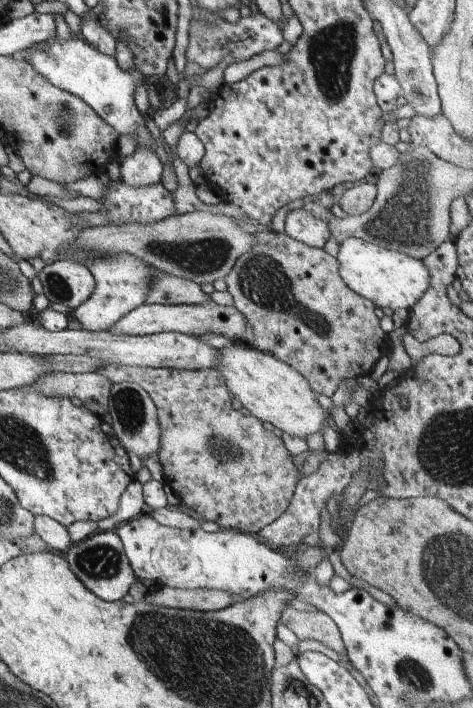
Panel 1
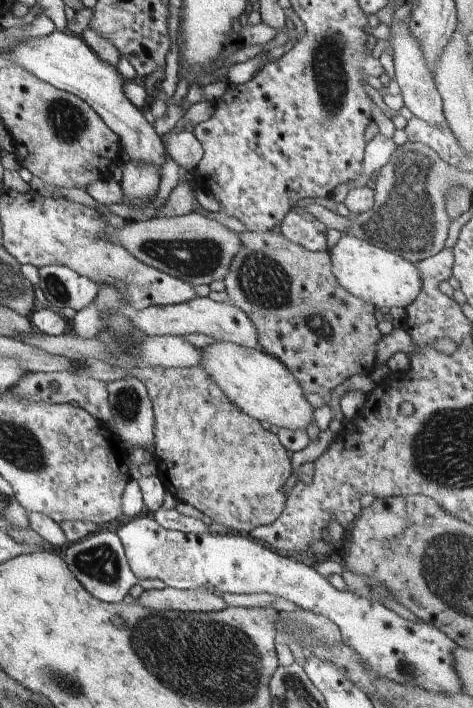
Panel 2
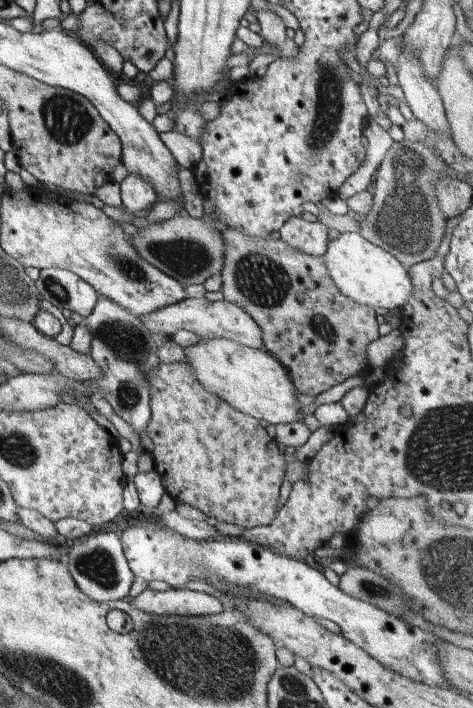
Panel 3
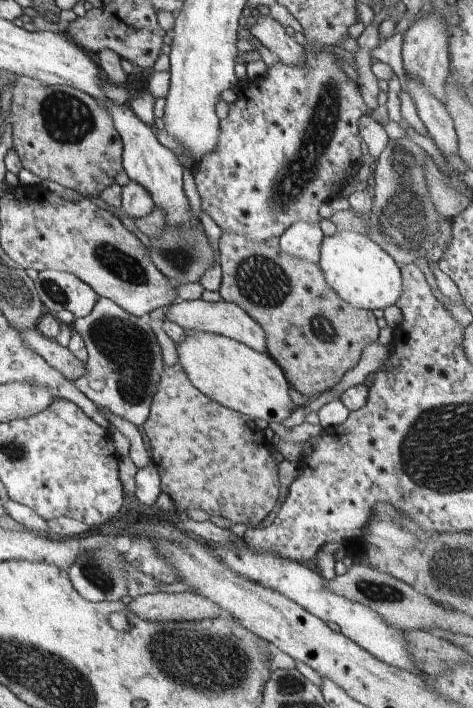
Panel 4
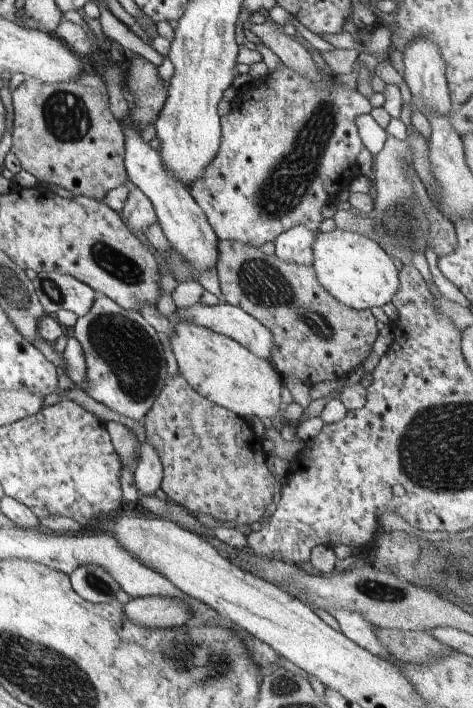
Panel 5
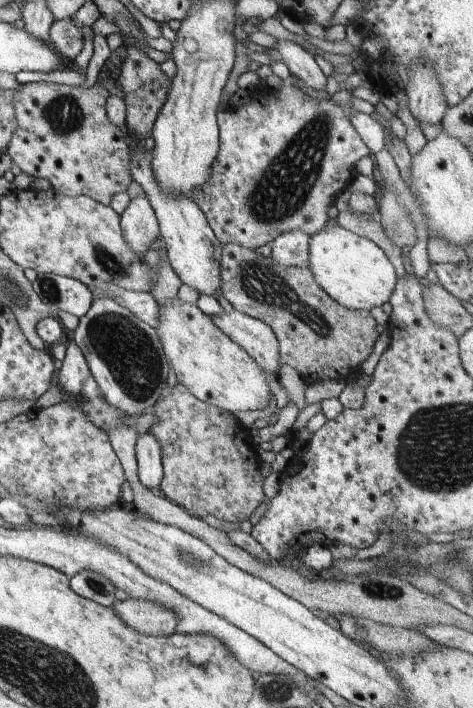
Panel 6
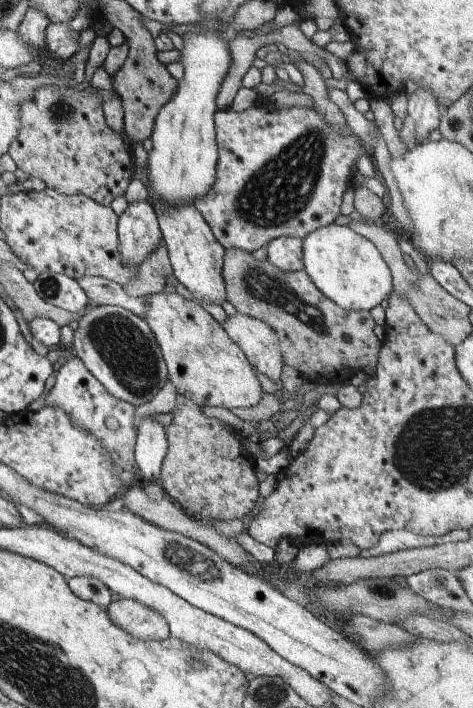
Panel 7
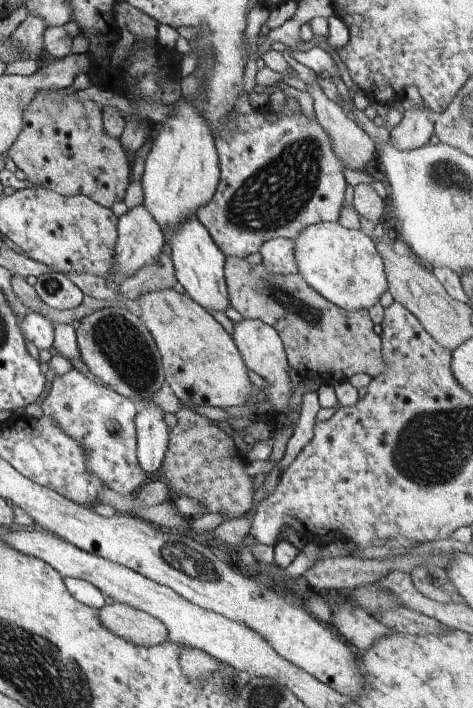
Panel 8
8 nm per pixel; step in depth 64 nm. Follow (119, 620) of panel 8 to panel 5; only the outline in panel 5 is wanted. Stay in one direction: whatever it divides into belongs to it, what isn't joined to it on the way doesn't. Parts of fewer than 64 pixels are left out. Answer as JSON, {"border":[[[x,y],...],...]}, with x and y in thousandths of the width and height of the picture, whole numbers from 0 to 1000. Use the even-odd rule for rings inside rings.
{"border":[[[283,843],[256,860],[273,877],[309,888],[370,888],[404,876],[400,855],[355,843]]]}

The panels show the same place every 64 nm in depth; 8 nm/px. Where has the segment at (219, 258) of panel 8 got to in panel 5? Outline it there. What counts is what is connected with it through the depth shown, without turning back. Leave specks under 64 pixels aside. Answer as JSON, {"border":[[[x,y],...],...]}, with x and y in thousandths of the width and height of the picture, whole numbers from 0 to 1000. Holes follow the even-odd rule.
{"border":[[[271,168],[254,174],[264,192],[264,239],[273,253],[288,260],[323,288],[332,312],[357,342],[357,347],[395,374],[410,395],[440,381],[459,376],[463,364],[459,342],[461,336],[444,319],[433,299],[406,280],[402,270],[374,250],[347,240],[340,230],[336,210],[326,212],[315,201],[304,201],[298,184],[281,178],[279,169]]]}

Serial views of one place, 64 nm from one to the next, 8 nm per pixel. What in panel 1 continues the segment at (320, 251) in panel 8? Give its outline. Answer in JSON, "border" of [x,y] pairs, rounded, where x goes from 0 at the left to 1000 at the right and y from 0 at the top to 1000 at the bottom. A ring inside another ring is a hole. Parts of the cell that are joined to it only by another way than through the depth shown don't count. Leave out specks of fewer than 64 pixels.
{"border":[[[736,335],[717,342],[710,364],[717,370],[717,388],[727,401],[803,435],[837,438],[850,434],[867,438],[909,401],[909,388],[892,367],[753,335]]]}

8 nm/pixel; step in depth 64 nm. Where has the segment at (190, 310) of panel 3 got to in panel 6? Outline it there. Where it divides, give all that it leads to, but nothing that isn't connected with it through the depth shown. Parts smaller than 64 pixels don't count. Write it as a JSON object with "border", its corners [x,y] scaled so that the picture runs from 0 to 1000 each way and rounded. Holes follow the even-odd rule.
{"border":[[[499,436],[495,441],[474,439],[463,446],[446,446],[446,451],[562,528],[588,535],[594,523],[590,483],[567,458]]]}

